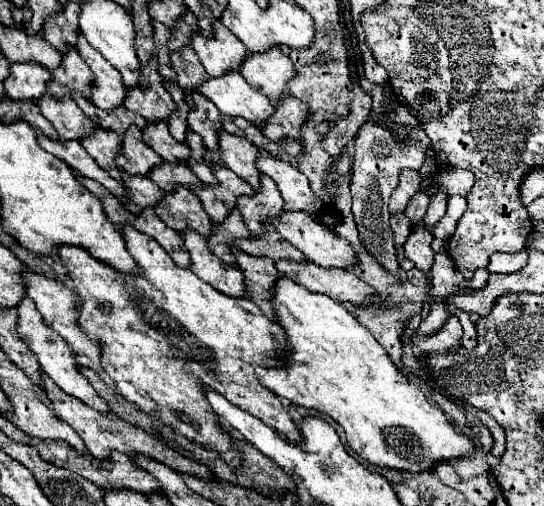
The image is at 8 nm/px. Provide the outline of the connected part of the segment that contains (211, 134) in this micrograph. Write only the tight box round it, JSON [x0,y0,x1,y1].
[189,93,221,149]

